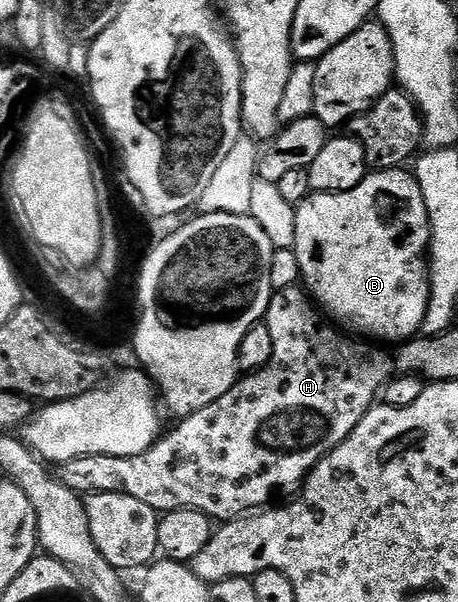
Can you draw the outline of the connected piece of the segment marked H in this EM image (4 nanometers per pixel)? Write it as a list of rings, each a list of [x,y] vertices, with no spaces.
[[[302,286],[286,287],[284,291],[274,292],[269,301],[269,309],[265,316],[269,333],[273,333],[273,357],[270,363],[266,363],[259,371],[244,374],[242,378],[231,386],[229,393],[225,393],[217,401],[205,405],[205,409],[180,418],[176,422],[179,424],[168,435],[167,432],[160,434],[158,441],[149,449],[145,449],[145,453],[134,455],[133,457],[109,457],[108,455],[81,457],[80,459],[74,459],[62,464],[58,468],[57,477],[80,497],[96,495],[97,493],[125,493],[129,497],[137,497],[137,501],[145,501],[145,505],[149,505],[154,511],[160,513],[189,509],[190,511],[205,513],[213,521],[238,519],[248,513],[255,513],[260,509],[266,508],[272,501],[279,501],[284,497],[294,496],[302,488],[310,471],[328,453],[333,449],[337,449],[337,445],[341,445],[341,441],[345,441],[345,437],[349,437],[349,433],[353,433],[353,429],[357,429],[357,421],[361,421],[361,417],[365,417],[365,413],[376,402],[377,393],[382,392],[383,385],[390,378],[393,369],[392,356],[388,352],[386,355],[383,352],[386,350],[382,346],[376,345],[371,341],[360,341],[358,338],[336,329],[330,322],[327,322],[328,324],[322,323],[319,320],[318,314],[320,315],[320,312],[317,310],[316,304],[312,302]]]

